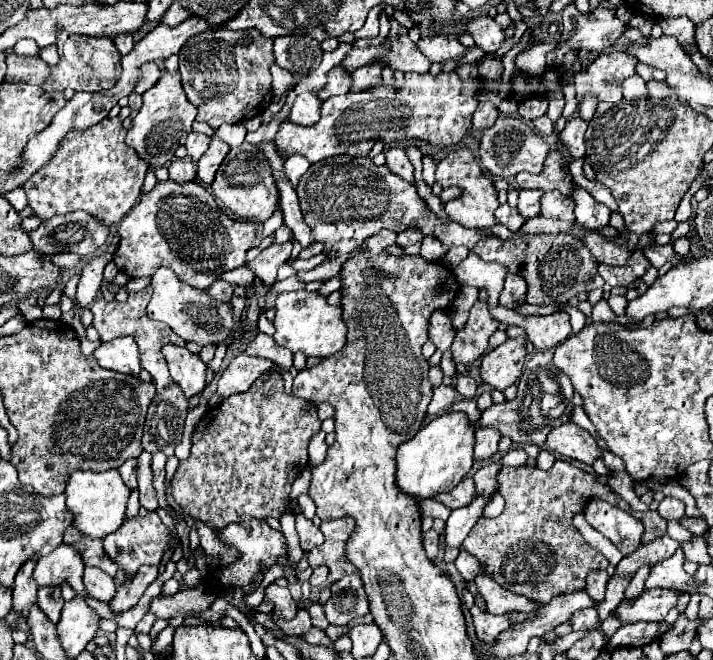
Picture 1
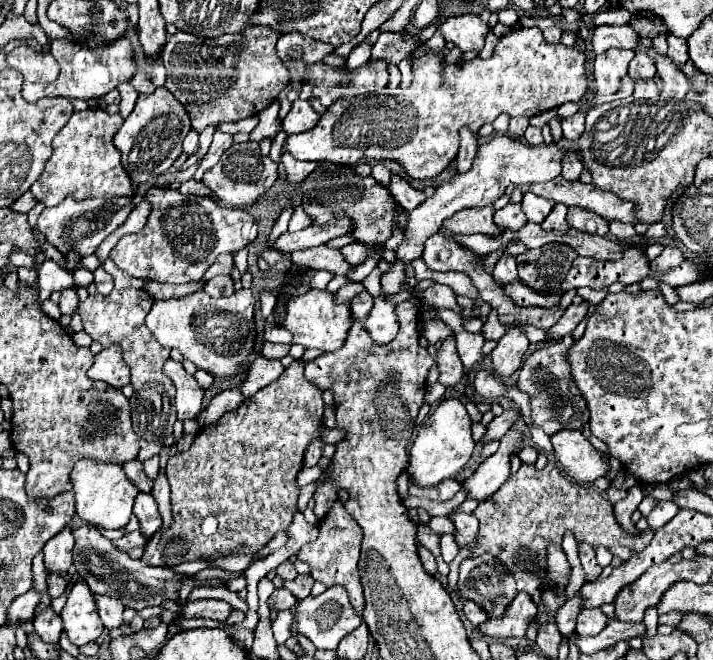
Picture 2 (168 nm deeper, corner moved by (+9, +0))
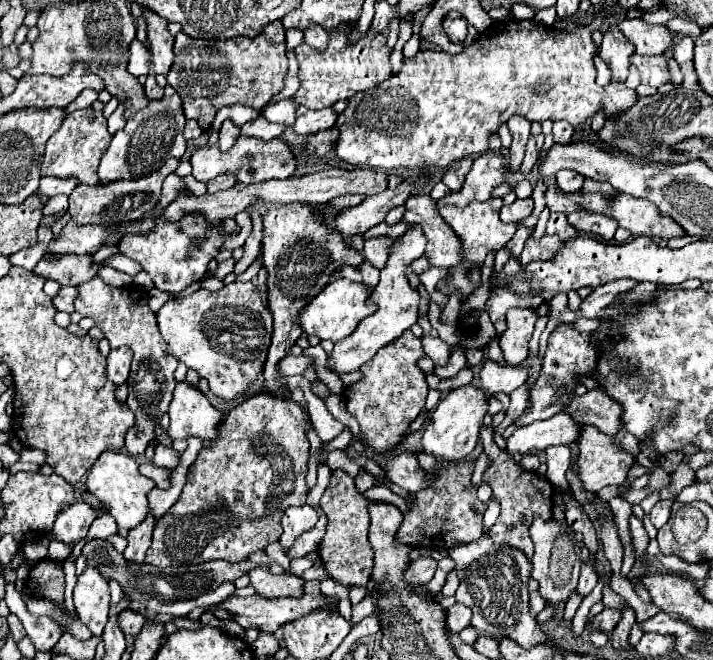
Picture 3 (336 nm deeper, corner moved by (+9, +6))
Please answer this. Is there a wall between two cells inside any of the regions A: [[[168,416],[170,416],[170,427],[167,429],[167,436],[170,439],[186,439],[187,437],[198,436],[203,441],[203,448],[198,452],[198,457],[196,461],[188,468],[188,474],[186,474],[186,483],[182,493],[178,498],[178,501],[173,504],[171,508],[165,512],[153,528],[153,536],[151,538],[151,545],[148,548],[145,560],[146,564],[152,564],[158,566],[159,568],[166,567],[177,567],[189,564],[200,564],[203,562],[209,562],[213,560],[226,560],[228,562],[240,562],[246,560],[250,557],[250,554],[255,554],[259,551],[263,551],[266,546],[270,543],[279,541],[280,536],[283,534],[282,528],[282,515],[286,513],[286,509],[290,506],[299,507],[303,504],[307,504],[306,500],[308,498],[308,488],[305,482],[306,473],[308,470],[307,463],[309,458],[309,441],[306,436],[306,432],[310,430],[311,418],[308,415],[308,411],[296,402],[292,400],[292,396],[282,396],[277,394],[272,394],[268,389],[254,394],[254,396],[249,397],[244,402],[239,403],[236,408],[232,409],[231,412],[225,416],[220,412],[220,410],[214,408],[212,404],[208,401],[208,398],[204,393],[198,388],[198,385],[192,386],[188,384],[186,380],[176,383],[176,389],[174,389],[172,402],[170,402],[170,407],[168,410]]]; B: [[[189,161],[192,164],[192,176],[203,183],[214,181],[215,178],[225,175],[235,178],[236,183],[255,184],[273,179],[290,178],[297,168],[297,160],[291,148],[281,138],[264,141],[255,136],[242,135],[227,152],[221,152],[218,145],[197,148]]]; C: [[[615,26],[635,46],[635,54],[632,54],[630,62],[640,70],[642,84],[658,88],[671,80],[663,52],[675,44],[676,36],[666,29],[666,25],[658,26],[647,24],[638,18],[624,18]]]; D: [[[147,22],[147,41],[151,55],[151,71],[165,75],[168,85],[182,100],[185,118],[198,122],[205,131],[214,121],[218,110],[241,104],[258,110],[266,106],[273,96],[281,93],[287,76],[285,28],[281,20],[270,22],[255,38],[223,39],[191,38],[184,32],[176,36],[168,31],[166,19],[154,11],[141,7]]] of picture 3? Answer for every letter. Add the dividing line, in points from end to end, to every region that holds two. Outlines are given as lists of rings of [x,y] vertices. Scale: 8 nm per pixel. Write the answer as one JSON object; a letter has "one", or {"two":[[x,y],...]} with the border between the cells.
{"A":{"two":[[224,416],[217,426],[215,438],[204,446]]},"B":"one","C":{"two":[[635,53],[645,55],[660,53],[662,55]]},"D":{"two":[[175,36],[172,45],[172,63],[169,70],[164,74]]}}

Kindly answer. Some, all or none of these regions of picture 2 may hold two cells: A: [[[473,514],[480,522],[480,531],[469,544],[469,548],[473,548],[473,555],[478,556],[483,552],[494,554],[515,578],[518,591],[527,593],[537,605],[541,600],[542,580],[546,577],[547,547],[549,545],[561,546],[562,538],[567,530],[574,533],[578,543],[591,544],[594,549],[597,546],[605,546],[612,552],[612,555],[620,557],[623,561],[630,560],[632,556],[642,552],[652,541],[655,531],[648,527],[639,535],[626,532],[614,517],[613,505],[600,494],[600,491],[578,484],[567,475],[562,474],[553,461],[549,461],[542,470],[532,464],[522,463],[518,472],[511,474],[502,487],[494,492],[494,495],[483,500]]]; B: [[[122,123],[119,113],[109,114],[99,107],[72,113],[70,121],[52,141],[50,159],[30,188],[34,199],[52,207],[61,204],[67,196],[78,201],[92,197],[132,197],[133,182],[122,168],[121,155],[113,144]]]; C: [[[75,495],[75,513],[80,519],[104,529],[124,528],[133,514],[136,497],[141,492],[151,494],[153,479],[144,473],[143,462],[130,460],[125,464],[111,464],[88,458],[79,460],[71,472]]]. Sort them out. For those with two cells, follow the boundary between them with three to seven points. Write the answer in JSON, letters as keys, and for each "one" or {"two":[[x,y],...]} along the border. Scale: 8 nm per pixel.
{"A":"one","B":"one","C":{"two":[[123,465],[123,472],[141,490]]}}

